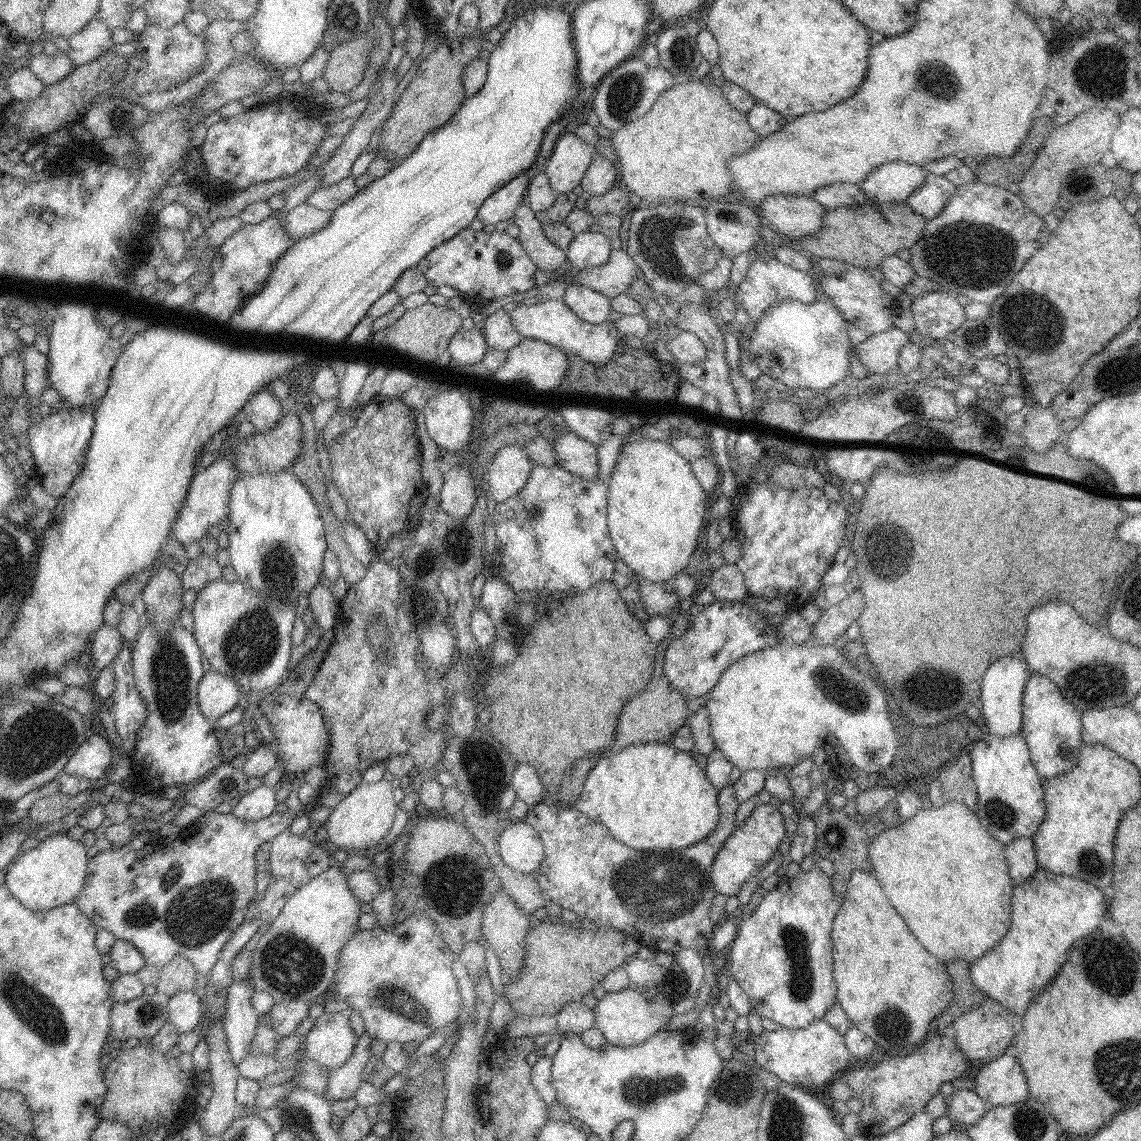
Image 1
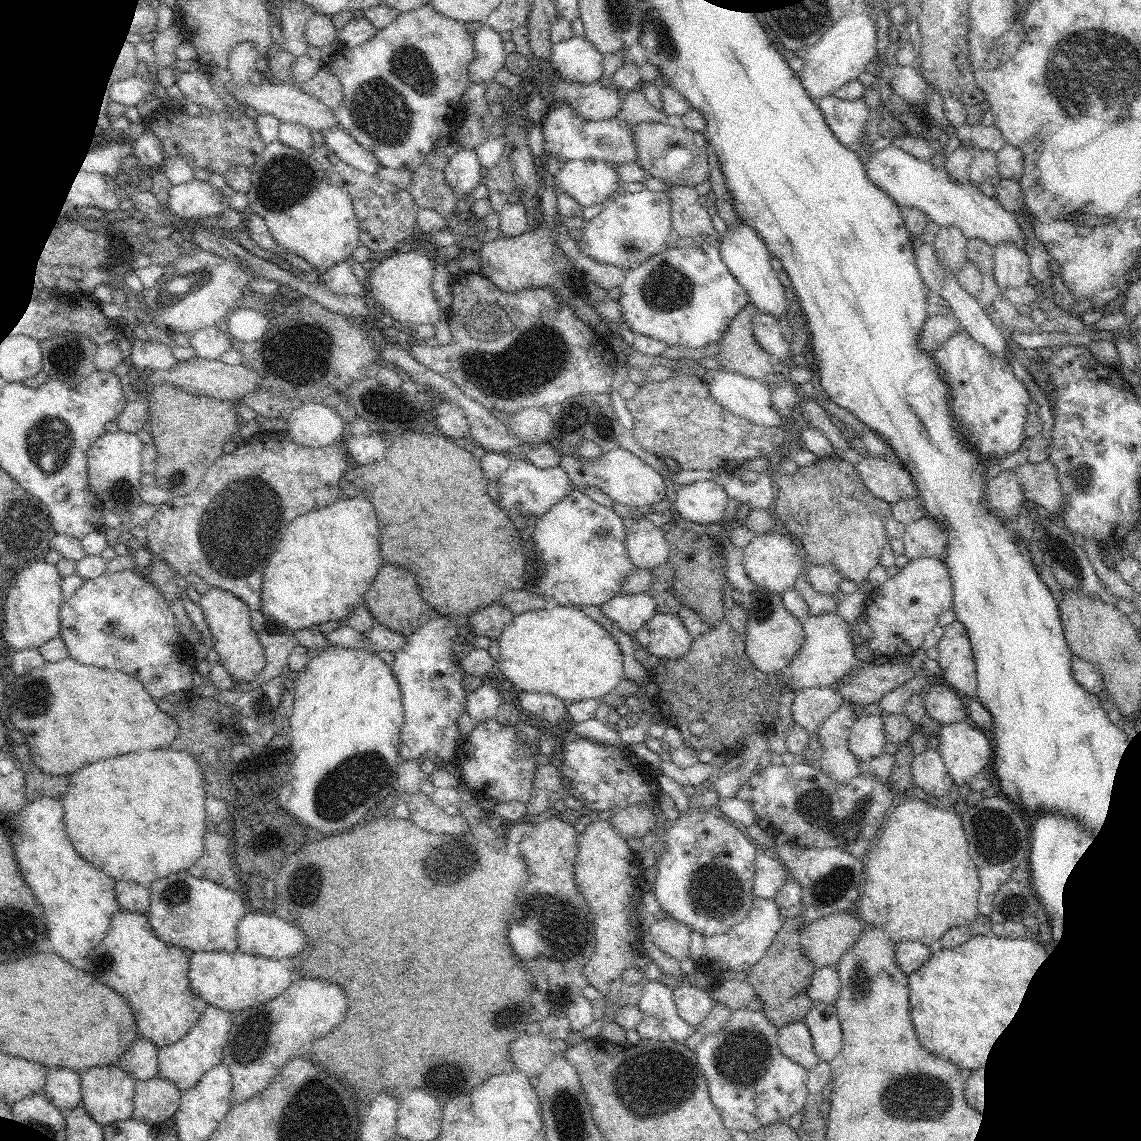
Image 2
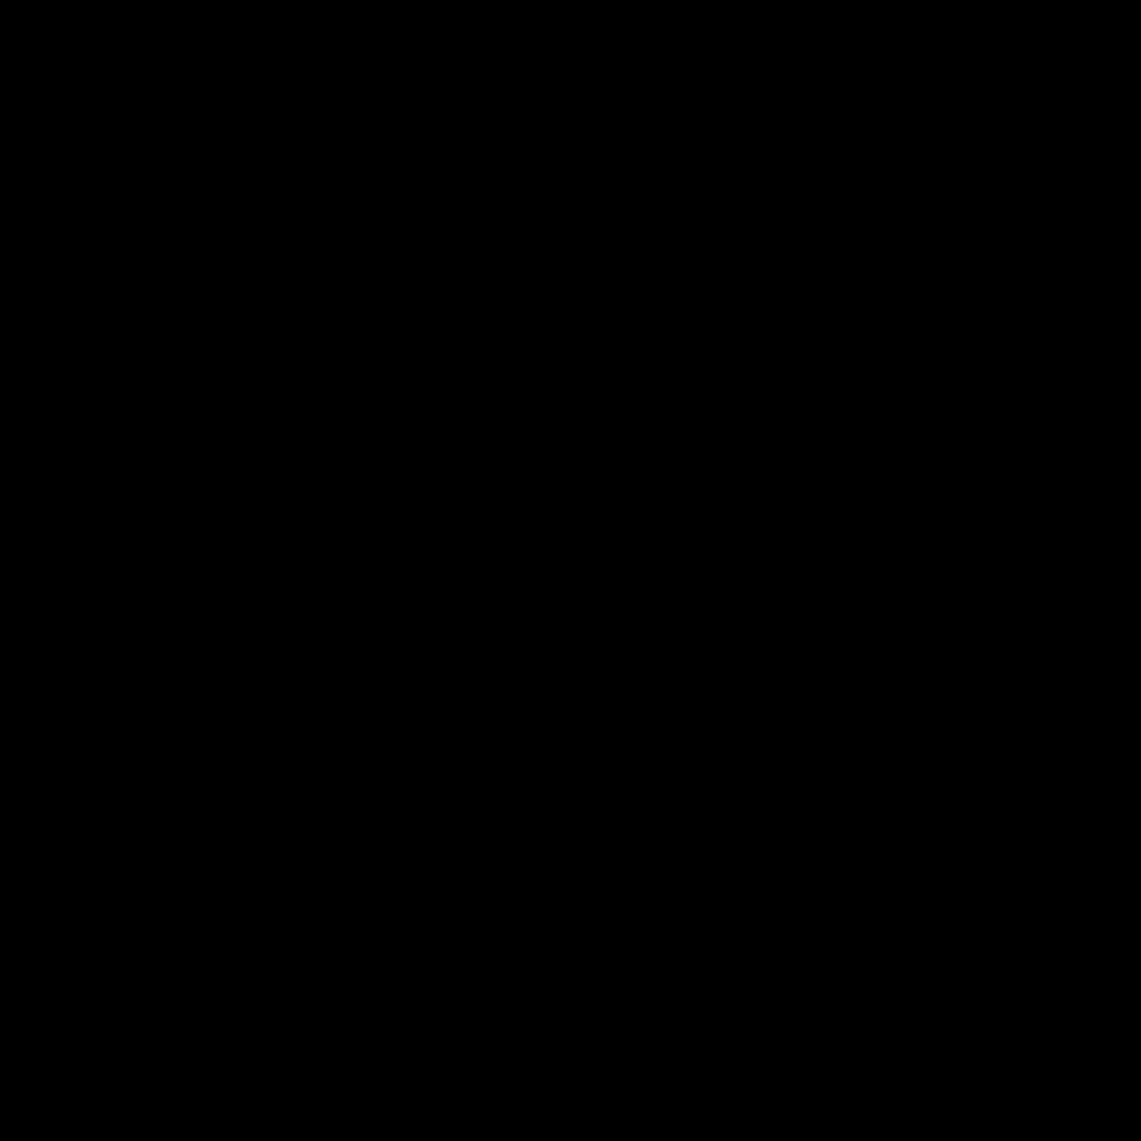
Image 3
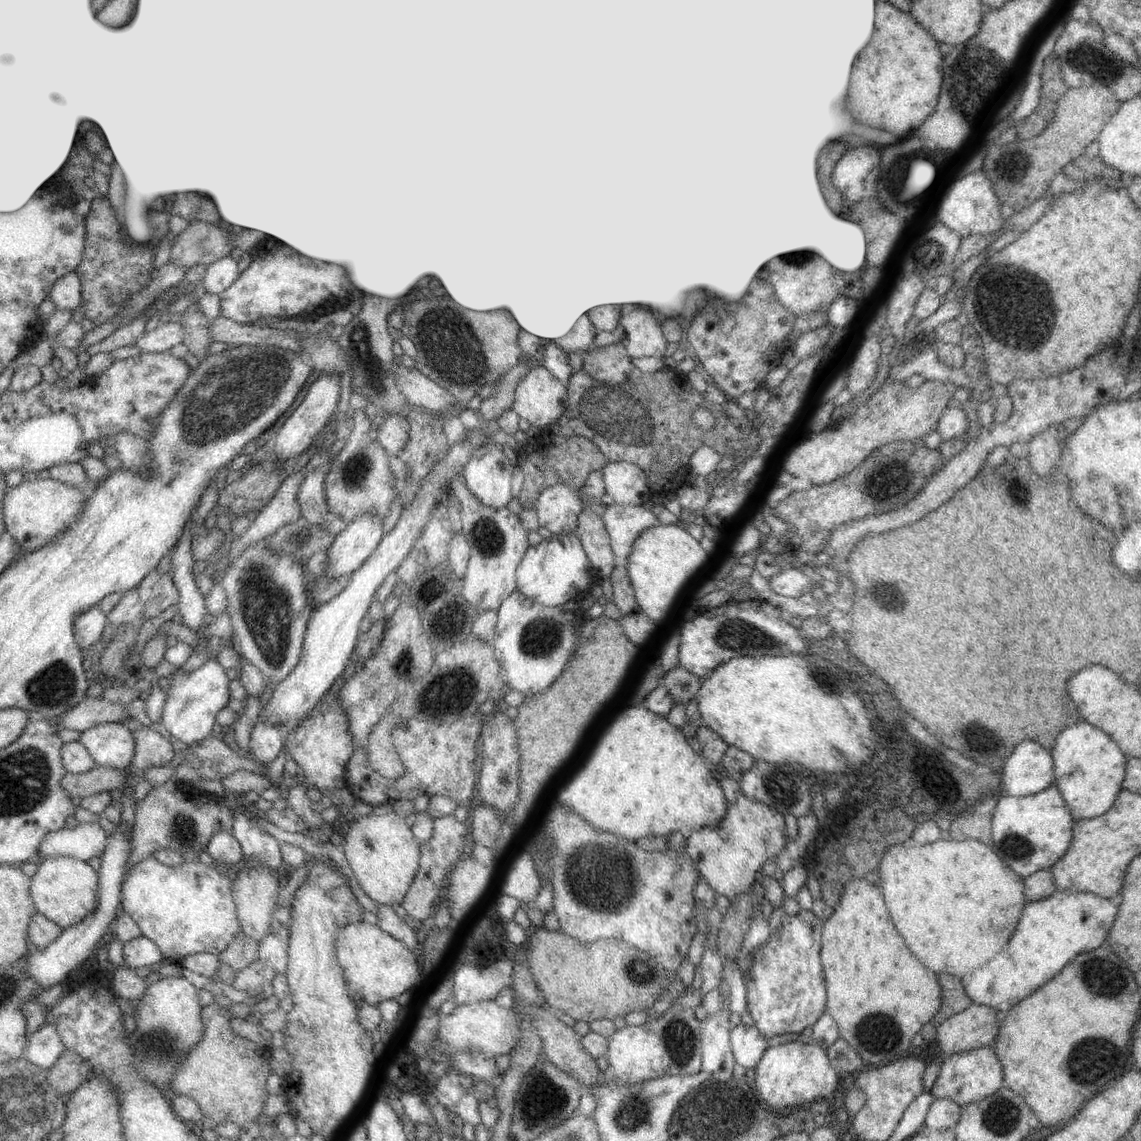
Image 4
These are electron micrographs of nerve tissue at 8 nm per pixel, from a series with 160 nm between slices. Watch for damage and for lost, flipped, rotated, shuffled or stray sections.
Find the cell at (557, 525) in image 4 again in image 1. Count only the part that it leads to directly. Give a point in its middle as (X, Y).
(511, 469)

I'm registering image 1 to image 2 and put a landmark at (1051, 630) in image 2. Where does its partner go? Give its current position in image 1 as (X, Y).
(454, 134)

